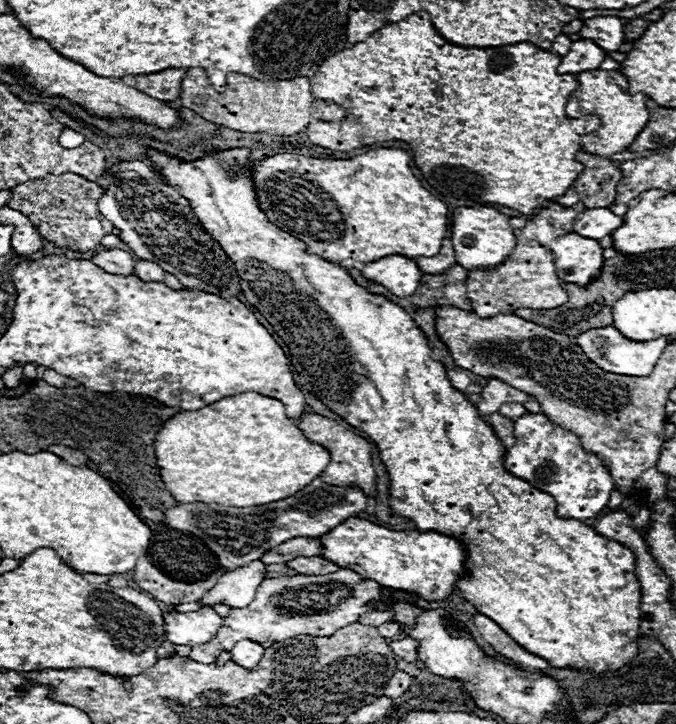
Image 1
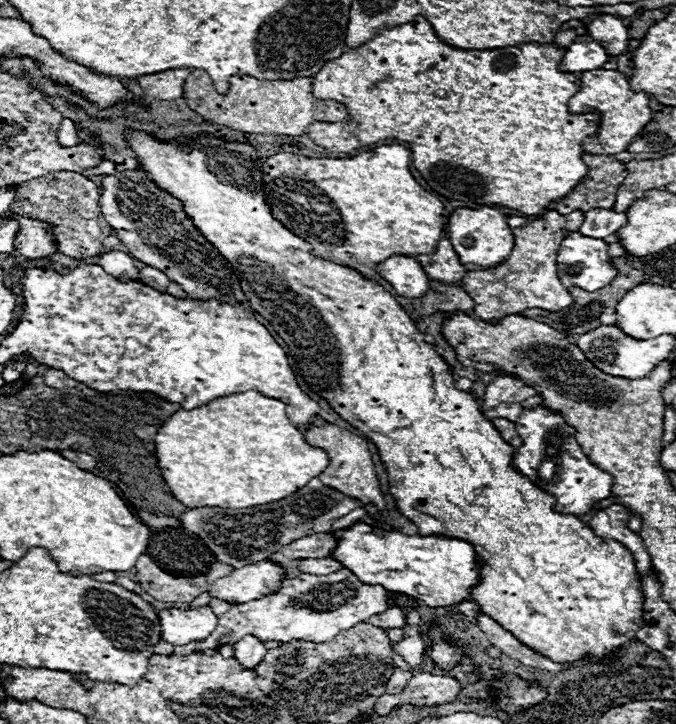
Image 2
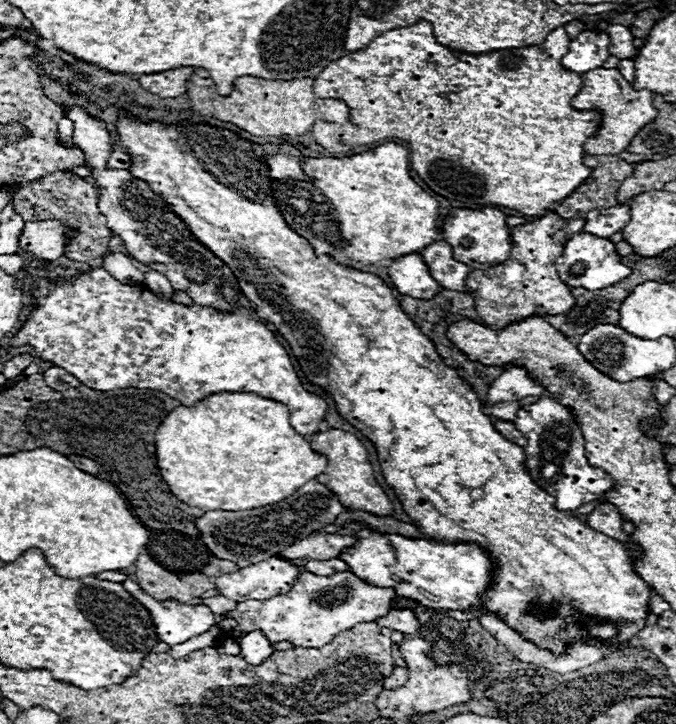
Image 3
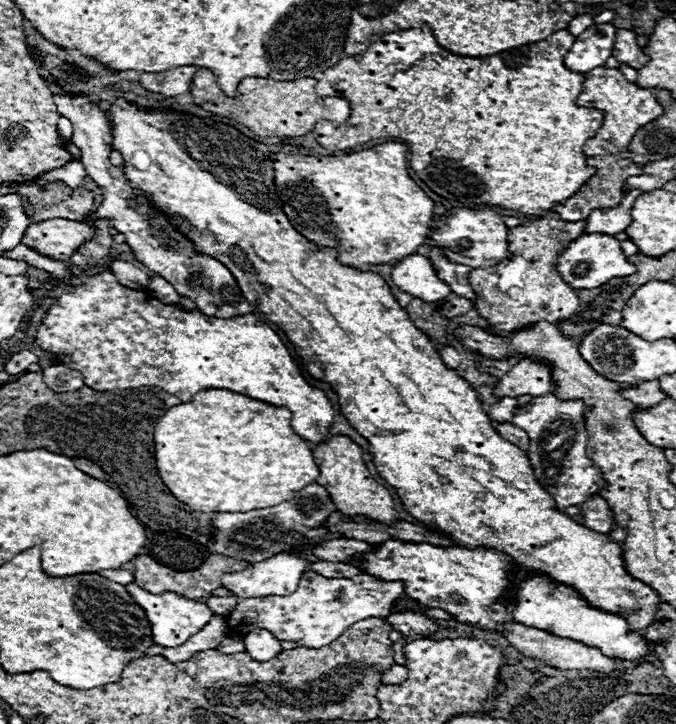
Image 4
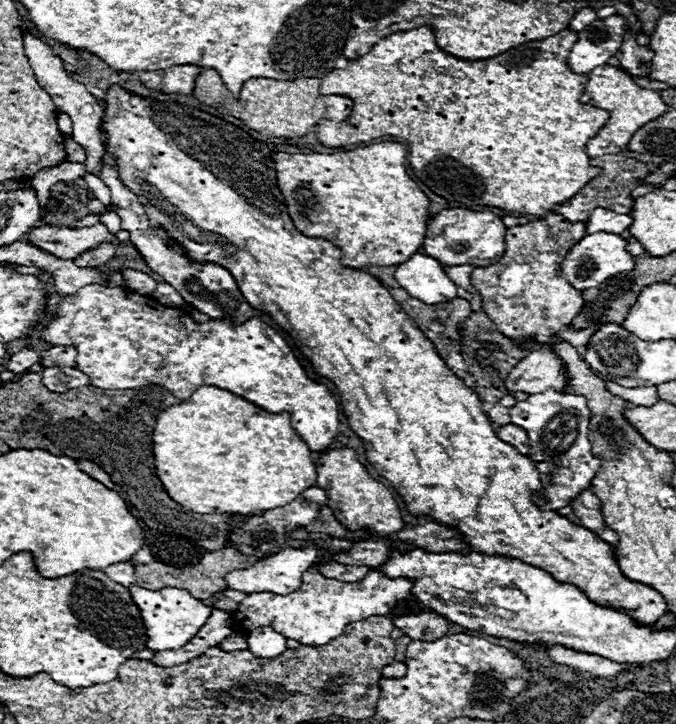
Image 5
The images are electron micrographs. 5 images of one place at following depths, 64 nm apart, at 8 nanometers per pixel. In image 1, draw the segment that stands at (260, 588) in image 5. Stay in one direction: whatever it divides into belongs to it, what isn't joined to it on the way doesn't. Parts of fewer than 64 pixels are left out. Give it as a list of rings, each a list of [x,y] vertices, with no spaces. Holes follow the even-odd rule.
[[[256,560],[250,562],[244,568],[236,568],[232,572],[224,572],[216,586],[200,598],[202,606],[214,606],[214,604],[226,604],[230,608],[244,608],[252,602],[256,588],[266,578],[266,566]]]

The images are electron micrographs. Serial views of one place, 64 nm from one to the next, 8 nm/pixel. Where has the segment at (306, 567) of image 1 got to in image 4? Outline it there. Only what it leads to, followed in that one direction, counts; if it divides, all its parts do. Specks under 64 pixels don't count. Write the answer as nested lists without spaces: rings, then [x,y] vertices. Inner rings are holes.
[[[318,560],[308,564],[308,570],[326,576],[326,578],[353,578],[361,574],[362,571],[352,564],[346,562],[326,562],[326,560]]]

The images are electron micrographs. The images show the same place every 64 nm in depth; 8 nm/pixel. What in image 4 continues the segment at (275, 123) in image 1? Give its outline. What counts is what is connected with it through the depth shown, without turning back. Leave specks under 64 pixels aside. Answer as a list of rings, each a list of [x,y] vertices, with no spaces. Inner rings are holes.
[[[198,70],[192,78],[190,94],[194,104],[200,108],[214,112],[218,116],[232,118],[244,124],[258,136],[304,136],[308,134],[318,120],[334,120],[346,122],[350,116],[350,104],[344,98],[322,98],[314,92],[316,80],[314,78],[298,78],[292,81],[276,81],[267,78],[244,78],[238,86],[236,96],[228,98],[216,84],[216,76],[210,70]]]

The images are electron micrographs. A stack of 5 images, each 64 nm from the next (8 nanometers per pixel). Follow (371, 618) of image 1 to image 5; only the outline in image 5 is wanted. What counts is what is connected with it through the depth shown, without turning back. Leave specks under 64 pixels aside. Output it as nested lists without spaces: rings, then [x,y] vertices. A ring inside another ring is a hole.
[[[436,612],[398,616],[392,618],[392,622],[412,640],[438,640],[448,632],[448,620]]]

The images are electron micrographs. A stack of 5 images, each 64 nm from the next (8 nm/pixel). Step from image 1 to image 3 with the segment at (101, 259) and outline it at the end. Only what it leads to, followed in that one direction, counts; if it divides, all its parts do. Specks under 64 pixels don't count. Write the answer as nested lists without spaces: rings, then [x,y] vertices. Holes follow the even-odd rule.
[[[120,252],[116,254],[108,254],[102,262],[102,266],[122,284],[142,284],[144,282],[144,274],[132,264],[132,260]]]

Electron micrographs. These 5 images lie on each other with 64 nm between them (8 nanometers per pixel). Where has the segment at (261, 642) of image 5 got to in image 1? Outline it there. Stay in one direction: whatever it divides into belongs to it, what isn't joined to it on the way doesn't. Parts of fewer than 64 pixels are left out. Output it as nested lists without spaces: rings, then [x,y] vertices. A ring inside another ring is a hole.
[[[242,640],[242,642],[238,642],[230,650],[230,654],[232,654],[232,662],[236,662],[238,666],[242,666],[242,668],[254,668],[260,662],[260,658],[262,658],[264,648],[258,642]]]

